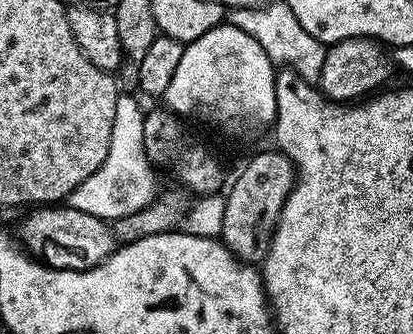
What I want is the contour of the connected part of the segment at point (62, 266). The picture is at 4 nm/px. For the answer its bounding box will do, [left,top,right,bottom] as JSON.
[20,205,115,271]

